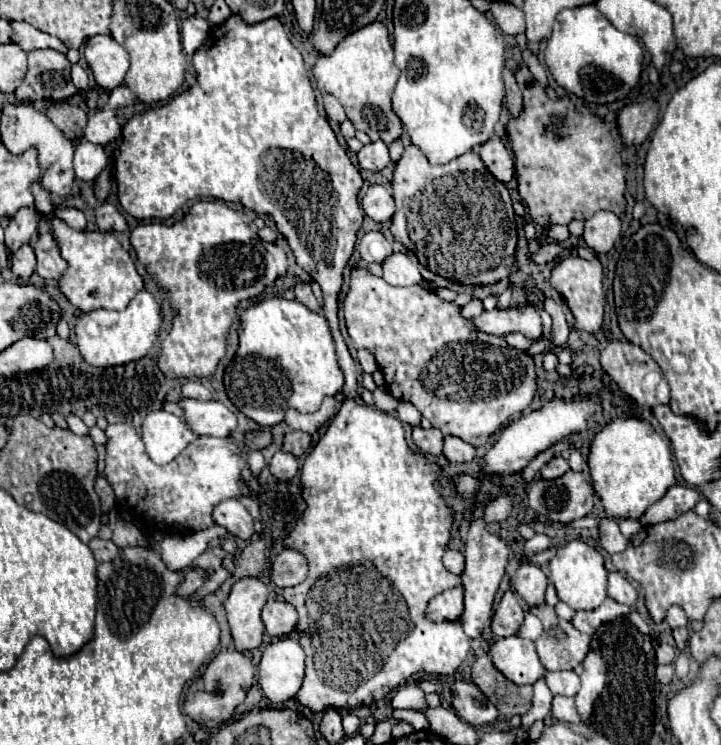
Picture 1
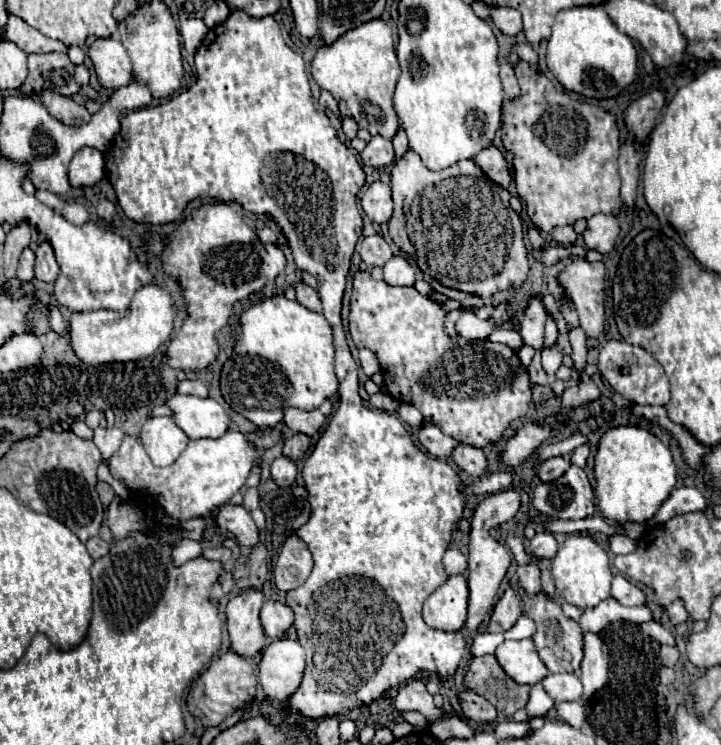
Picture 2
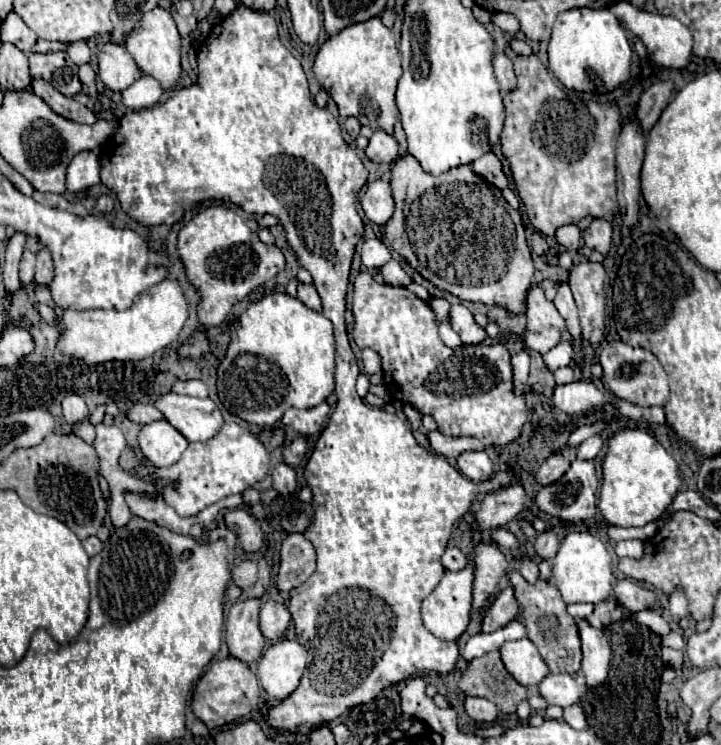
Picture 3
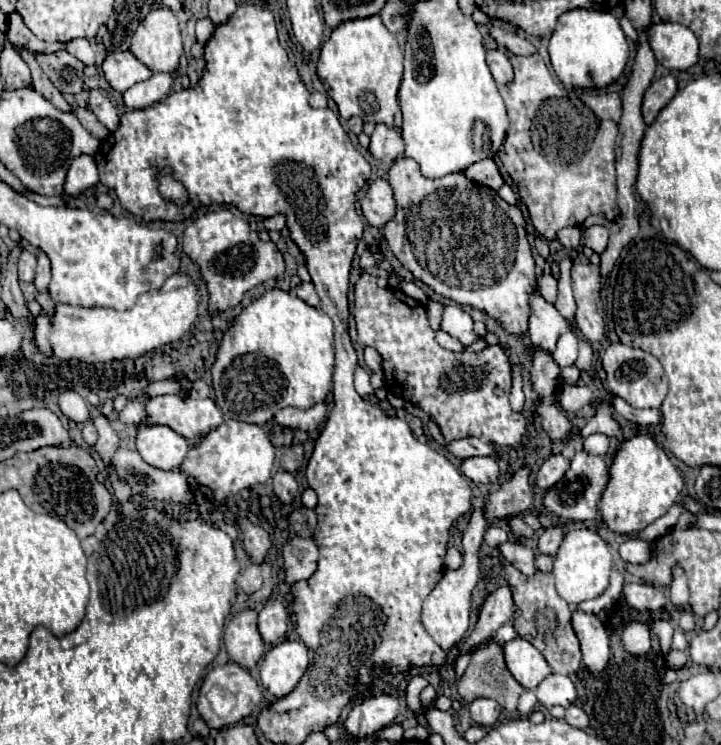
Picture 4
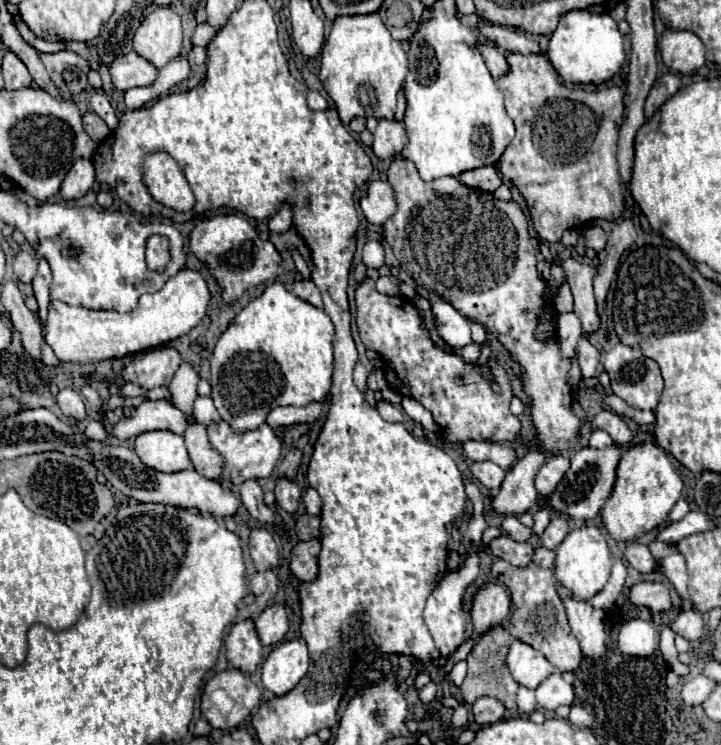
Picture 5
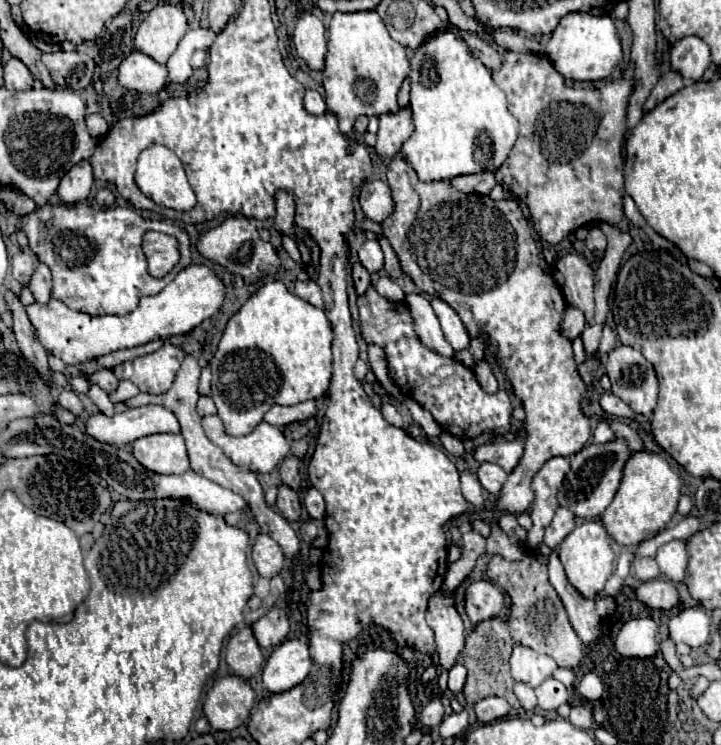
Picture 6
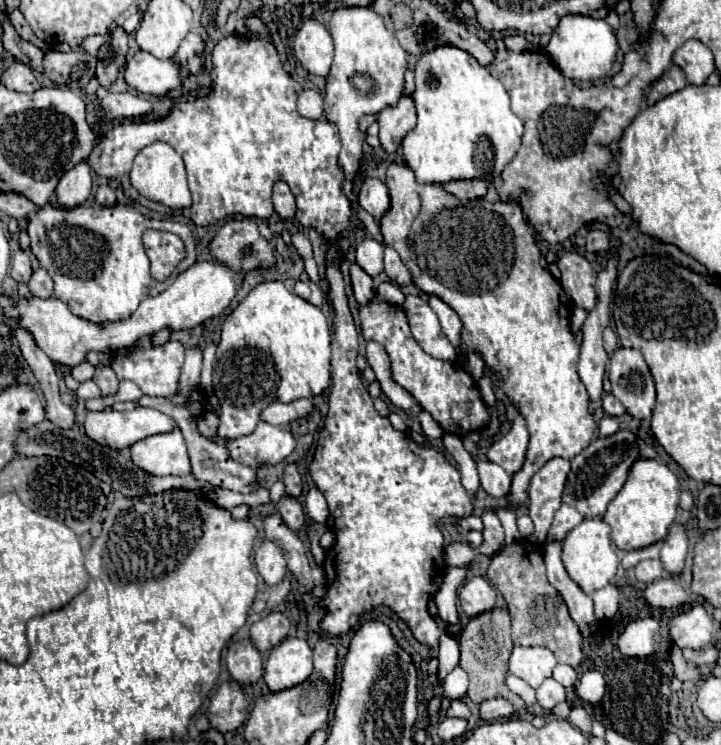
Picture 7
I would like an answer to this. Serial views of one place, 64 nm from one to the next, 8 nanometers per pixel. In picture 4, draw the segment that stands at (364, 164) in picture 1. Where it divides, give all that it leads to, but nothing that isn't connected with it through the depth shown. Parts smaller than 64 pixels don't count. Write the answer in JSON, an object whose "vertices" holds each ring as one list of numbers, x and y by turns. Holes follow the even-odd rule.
{"vertices":[[378,124,374,134,370,136,368,150,376,160,394,162,398,156,404,154,404,140,394,128,388,128,386,124]]}

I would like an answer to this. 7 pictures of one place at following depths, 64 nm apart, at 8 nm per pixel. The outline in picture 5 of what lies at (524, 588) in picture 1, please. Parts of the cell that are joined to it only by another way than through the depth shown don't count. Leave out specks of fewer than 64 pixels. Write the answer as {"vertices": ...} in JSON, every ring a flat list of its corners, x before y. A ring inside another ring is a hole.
{"vertices":[[510,536,496,538,490,544,490,550,498,558,502,558,502,560,514,564,514,566,520,566,520,568,526,568,532,562,532,556,534,556,534,548,528,542,520,544,520,542,514,542]]}

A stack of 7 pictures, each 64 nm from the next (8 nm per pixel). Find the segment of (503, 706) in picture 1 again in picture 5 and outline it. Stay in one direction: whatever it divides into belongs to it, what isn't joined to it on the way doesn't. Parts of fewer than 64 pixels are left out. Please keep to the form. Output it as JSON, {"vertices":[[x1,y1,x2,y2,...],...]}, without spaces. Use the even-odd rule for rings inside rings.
{"vertices":[[496,626,488,630,480,642,474,646,474,650,468,654,468,674,460,686,462,698,466,704,472,704,480,696,494,696,500,702,506,704,510,712,516,710,516,692,518,692,518,682,512,678,508,666,506,666,506,654,510,646,510,634,502,626]]}

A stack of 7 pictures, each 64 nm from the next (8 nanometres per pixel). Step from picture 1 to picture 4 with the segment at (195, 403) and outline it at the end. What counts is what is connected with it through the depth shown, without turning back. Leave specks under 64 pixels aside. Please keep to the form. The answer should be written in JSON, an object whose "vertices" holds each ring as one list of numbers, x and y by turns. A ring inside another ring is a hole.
{"vertices":[[156,396,146,402,146,424,168,424,186,440,206,438,222,424,222,412,214,400,194,400,184,396]]}

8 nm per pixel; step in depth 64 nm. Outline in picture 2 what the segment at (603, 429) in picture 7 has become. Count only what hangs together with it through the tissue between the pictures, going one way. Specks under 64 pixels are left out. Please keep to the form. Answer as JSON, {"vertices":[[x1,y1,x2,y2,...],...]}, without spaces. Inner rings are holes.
{"vertices":[[582,444,582,446,578,446,574,452,572,452,572,464,574,466,586,466,586,460,588,460,588,456,590,456,590,448,588,448,588,444]]}

